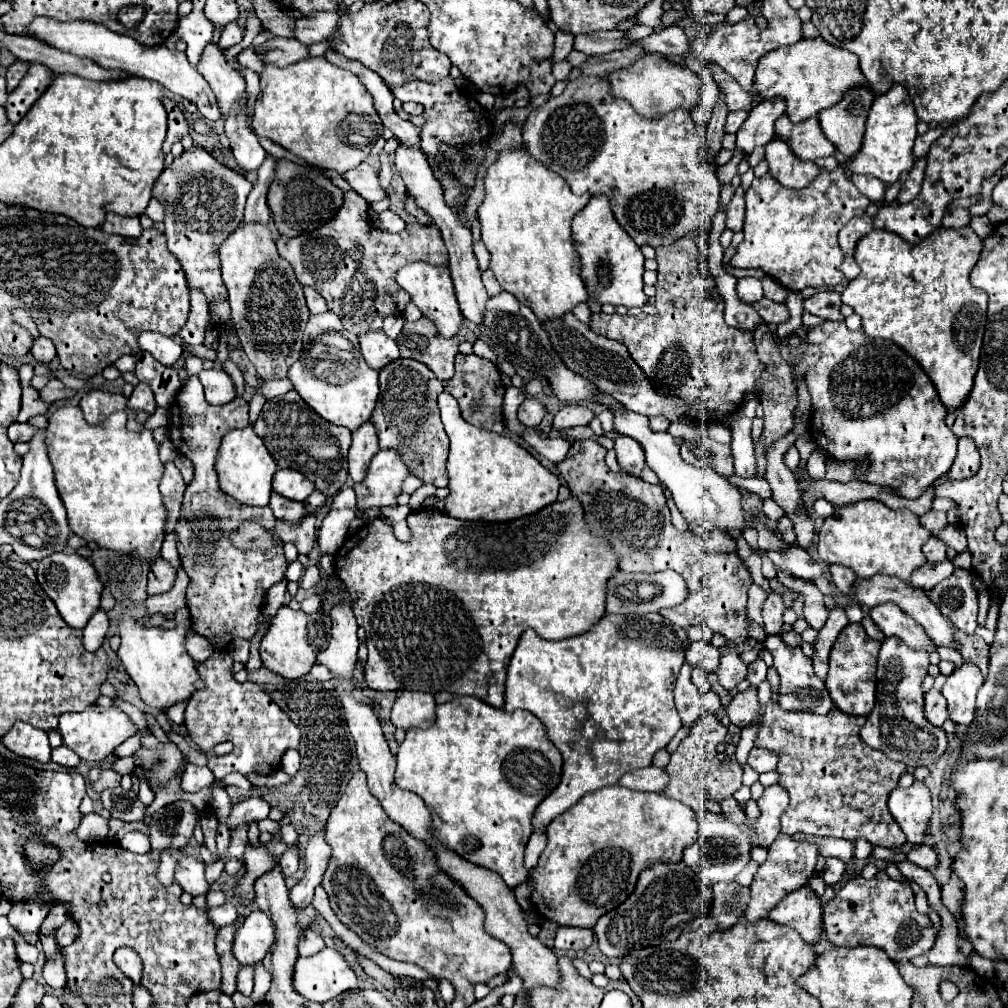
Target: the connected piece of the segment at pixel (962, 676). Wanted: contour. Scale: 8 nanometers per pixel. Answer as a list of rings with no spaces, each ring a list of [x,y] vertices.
[[[962,664],[948,676],[942,688],[942,696],[948,702],[948,714],[954,724],[968,726],[974,720],[976,692],[982,682],[984,678],[974,664]]]

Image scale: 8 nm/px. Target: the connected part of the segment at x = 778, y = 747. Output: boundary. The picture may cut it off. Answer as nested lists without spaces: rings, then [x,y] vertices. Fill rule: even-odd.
[[[772,708],[772,712],[764,716],[764,720],[760,722],[760,730],[754,740],[754,746],[770,750],[780,758],[776,768],[776,772],[780,774],[778,784],[790,796],[790,804],[786,812],[780,816],[784,834],[792,836],[796,832],[806,832],[814,836],[830,836],[830,838],[844,838],[844,840],[864,838],[870,844],[884,846],[884,848],[900,848],[906,844],[904,832],[894,822],[886,806],[888,796],[896,788],[898,778],[906,772],[906,766],[900,762],[888,760],[884,752],[868,748],[860,740],[860,728],[864,726],[864,720],[866,720],[864,716],[852,716],[846,726],[846,722],[842,724],[840,720],[834,718],[834,712],[826,716],[808,714],[806,718],[804,712],[784,712],[784,710]]]

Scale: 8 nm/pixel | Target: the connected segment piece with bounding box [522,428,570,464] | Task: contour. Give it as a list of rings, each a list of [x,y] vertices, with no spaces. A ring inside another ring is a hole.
[[[524,430],[524,436],[522,436],[540,456],[544,456],[546,460],[558,464],[566,458],[568,454],[568,448],[570,448],[570,442],[564,440],[564,438],[542,438],[538,436],[534,430]]]

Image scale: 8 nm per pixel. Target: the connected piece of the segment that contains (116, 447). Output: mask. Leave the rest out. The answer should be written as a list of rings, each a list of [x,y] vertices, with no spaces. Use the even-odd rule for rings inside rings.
[[[64,404],[48,418],[46,444],[48,458],[54,468],[54,482],[68,512],[68,524],[72,532],[86,542],[96,542],[100,548],[116,552],[136,552],[146,560],[158,558],[160,546],[164,542],[166,508],[158,490],[164,466],[158,458],[158,444],[154,442],[152,432],[126,430],[126,412],[114,412],[100,424],[88,424],[78,406]]]

